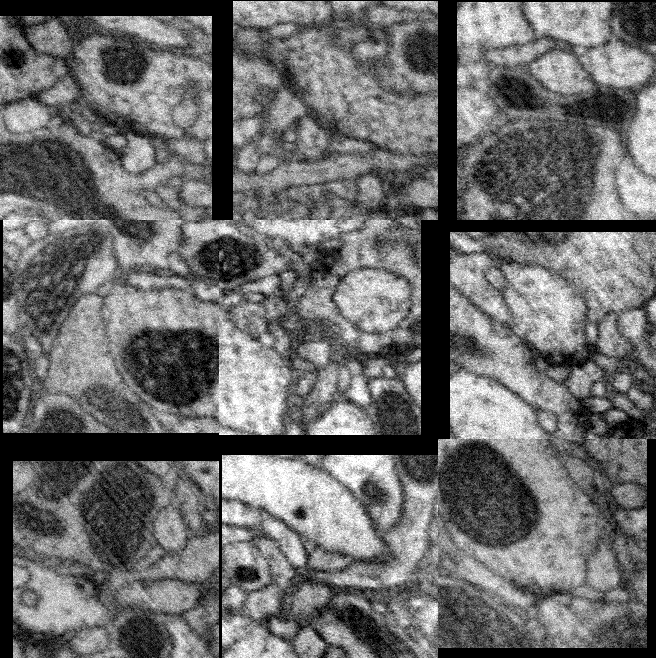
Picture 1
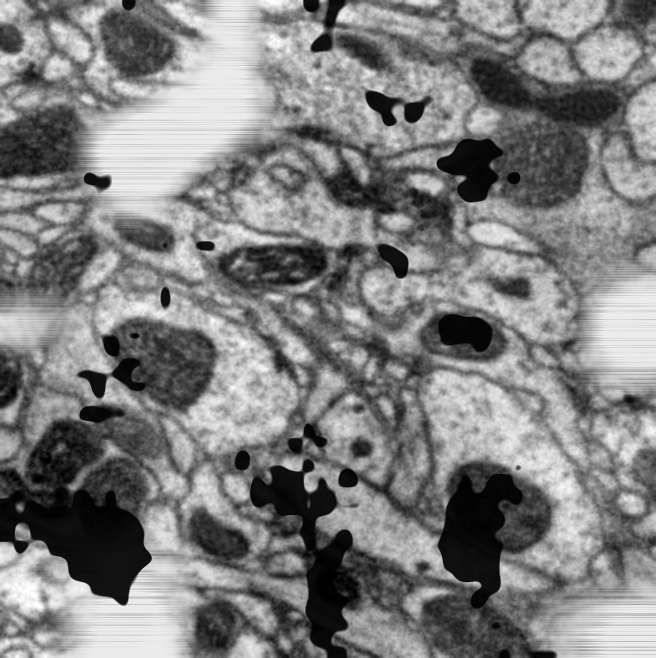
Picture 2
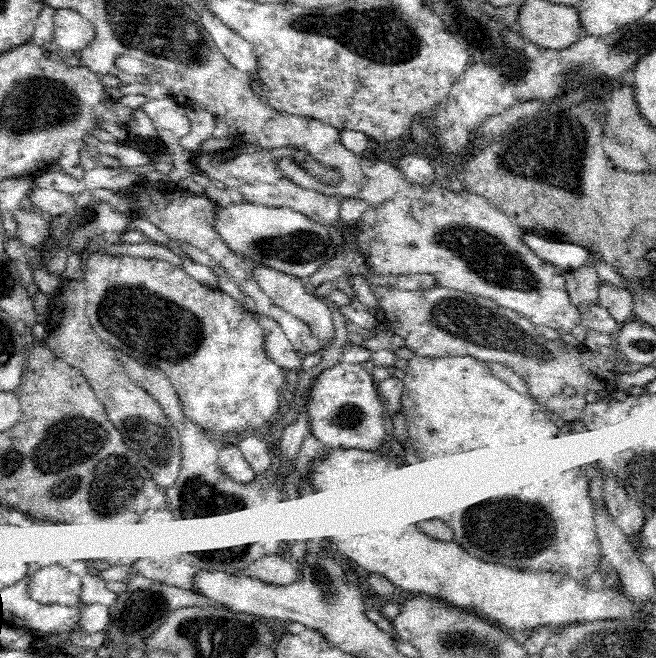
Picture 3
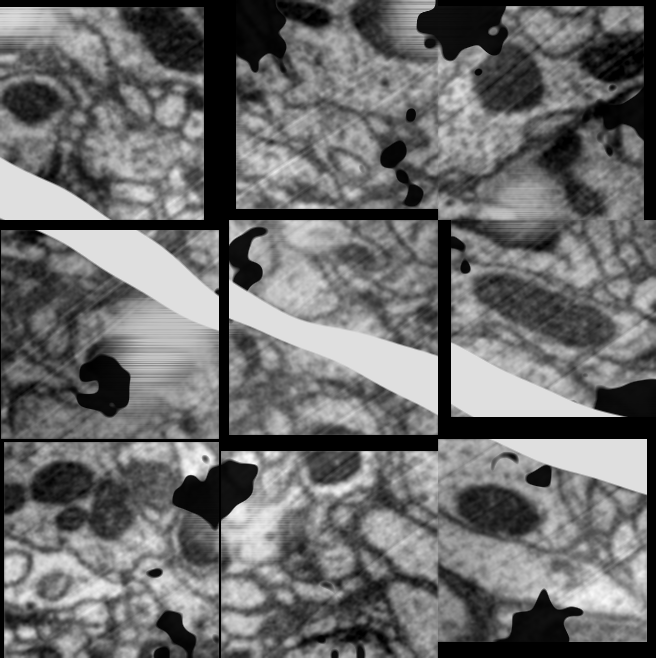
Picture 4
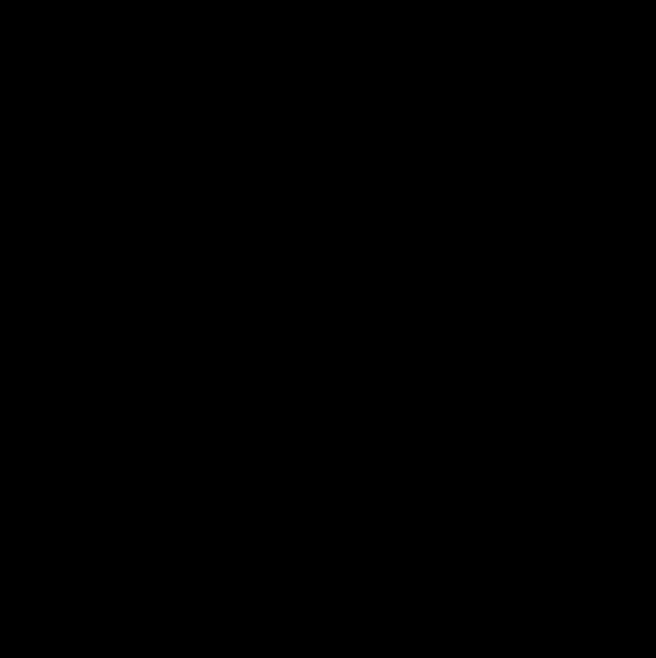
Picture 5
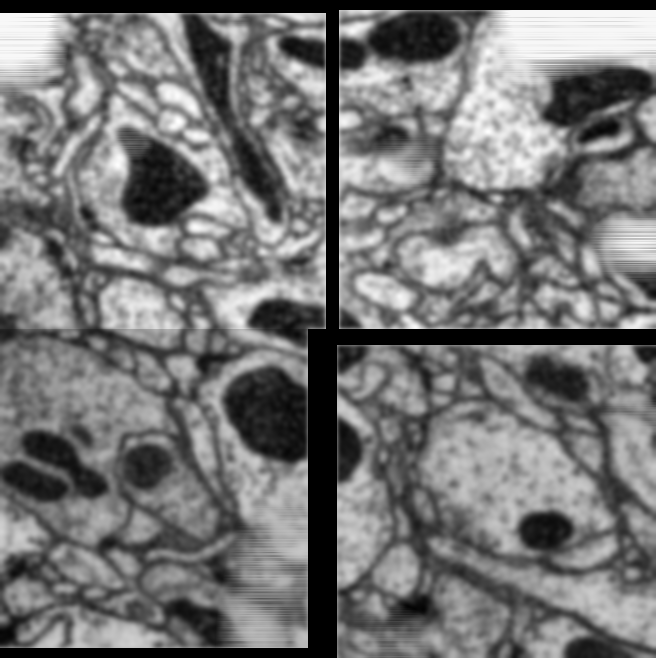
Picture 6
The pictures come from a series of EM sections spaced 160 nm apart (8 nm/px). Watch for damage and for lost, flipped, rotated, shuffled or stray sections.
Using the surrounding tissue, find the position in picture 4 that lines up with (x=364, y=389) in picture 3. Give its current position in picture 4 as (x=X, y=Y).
(x=371, y=426)

